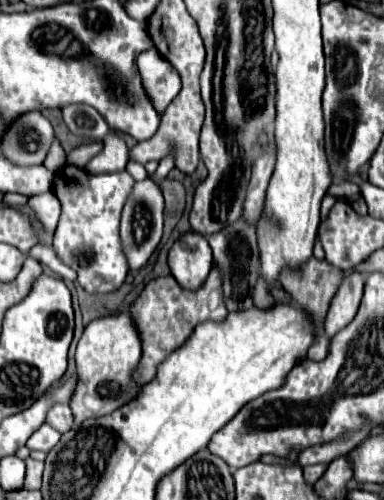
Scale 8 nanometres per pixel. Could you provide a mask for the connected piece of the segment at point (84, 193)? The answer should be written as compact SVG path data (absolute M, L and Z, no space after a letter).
M64 165L54 175L52 189L62 205L60 221L54 233L54 251L62 263L78 273L78 283L88 293L112 293L126 279L128 265L122 255L118 225L132 185L134 179L126 171L94 175L74 165Z

